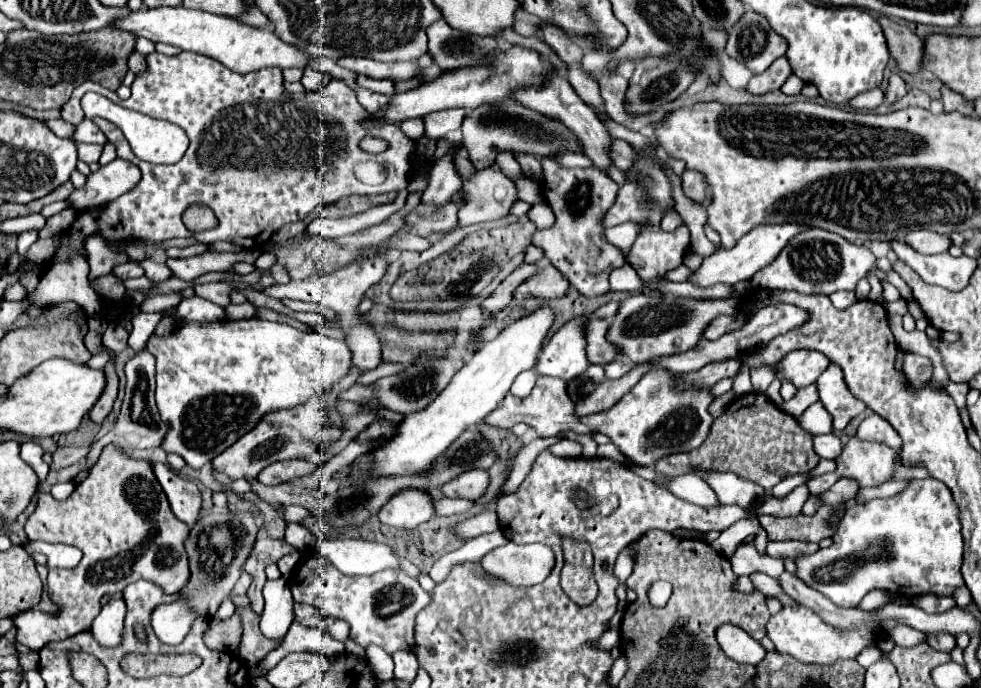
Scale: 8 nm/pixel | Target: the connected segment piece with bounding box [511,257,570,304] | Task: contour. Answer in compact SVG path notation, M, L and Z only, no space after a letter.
M546 257L542 261L538 261L538 267L542 267L542 277L538 273L538 275L533 275L522 283L514 291L512 304L530 297L550 301L566 295L570 283L564 279L564 275Z

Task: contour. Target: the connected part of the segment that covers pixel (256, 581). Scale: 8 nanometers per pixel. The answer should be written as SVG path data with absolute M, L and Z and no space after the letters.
M266 535L258 537L258 541L256 541L256 545L254 545L254 549L252 549L250 557L248 557L248 563L244 565L244 571L248 571L250 577L252 577L248 597L250 597L254 613L262 615L262 607L264 607L262 585L264 585L264 569L266 569L266 565L276 563L280 557L290 555L294 551L300 551L300 549L288 545L284 539L270 539Z

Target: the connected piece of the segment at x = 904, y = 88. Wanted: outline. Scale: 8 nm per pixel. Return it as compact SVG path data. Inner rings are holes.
M892 75L890 77L890 85L886 89L886 103L896 103L898 99L902 99L908 93L908 85L904 83L904 79L900 75Z

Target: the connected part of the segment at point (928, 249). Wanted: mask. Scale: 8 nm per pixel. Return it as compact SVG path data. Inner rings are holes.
M916 229L912 233L906 235L906 243L910 247L914 247L918 253L924 255L936 255L936 253L944 253L948 251L948 247L952 245L950 237L940 235L940 233L932 233L928 229Z

